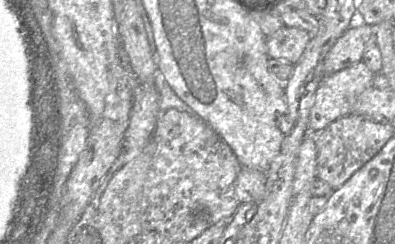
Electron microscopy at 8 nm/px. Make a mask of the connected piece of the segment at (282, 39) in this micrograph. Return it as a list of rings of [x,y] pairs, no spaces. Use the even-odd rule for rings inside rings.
[[[283,26],[266,38],[266,51],[270,58],[288,61],[294,65],[301,58],[309,41],[307,31]]]

